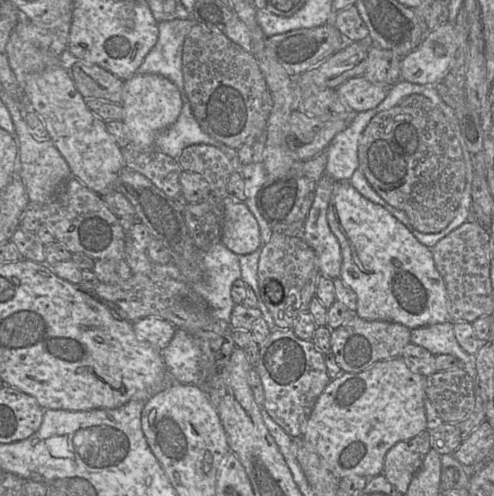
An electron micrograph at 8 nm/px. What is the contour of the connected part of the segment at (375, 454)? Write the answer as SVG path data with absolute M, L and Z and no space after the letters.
M400 357L376 362L371 367L362 372L341 372L338 377L328 383L317 399L312 414L307 422L302 439L312 445L314 452L316 452L326 462L327 468L340 479L350 475L359 475L365 477L378 475L382 473L385 455L392 446L394 446L399 441L413 438L427 429L427 419L424 404L426 394L424 388L425 376L412 372Z

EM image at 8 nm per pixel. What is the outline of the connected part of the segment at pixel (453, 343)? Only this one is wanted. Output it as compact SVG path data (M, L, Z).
M452 322L439 323L411 329L410 341L412 344L425 348L434 356L439 354L449 354L459 359L462 364L462 369L464 369L467 374L472 378L472 381L475 385L475 380L478 380L475 365L475 355L469 355L459 345L454 334Z

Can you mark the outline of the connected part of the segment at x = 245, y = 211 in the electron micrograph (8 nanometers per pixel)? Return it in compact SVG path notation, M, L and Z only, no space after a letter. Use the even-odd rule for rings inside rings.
M223 197L224 216L221 242L237 255L253 253L261 243L259 224L245 202Z

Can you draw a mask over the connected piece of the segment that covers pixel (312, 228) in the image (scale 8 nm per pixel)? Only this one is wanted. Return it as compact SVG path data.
M324 174L319 180L313 204L302 230L305 242L314 250L321 275L336 279L340 277L342 253L340 243L327 220L335 181Z

